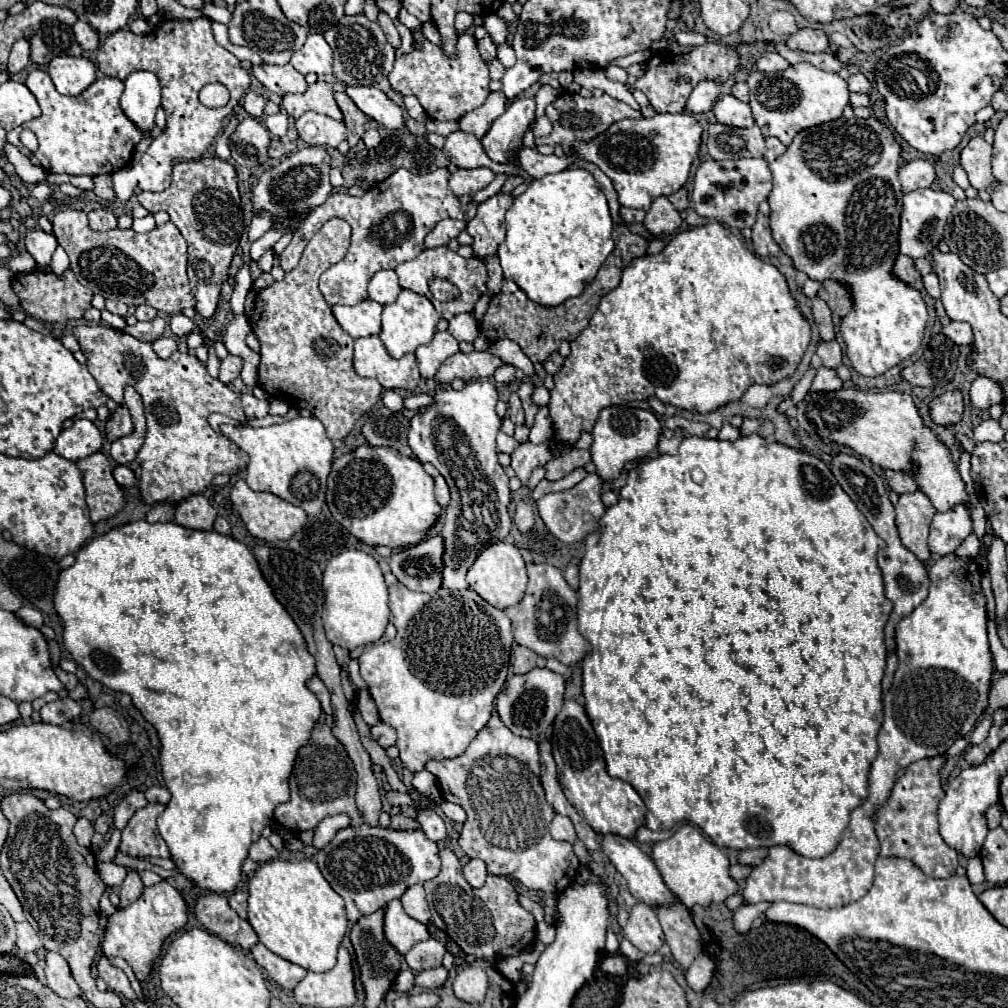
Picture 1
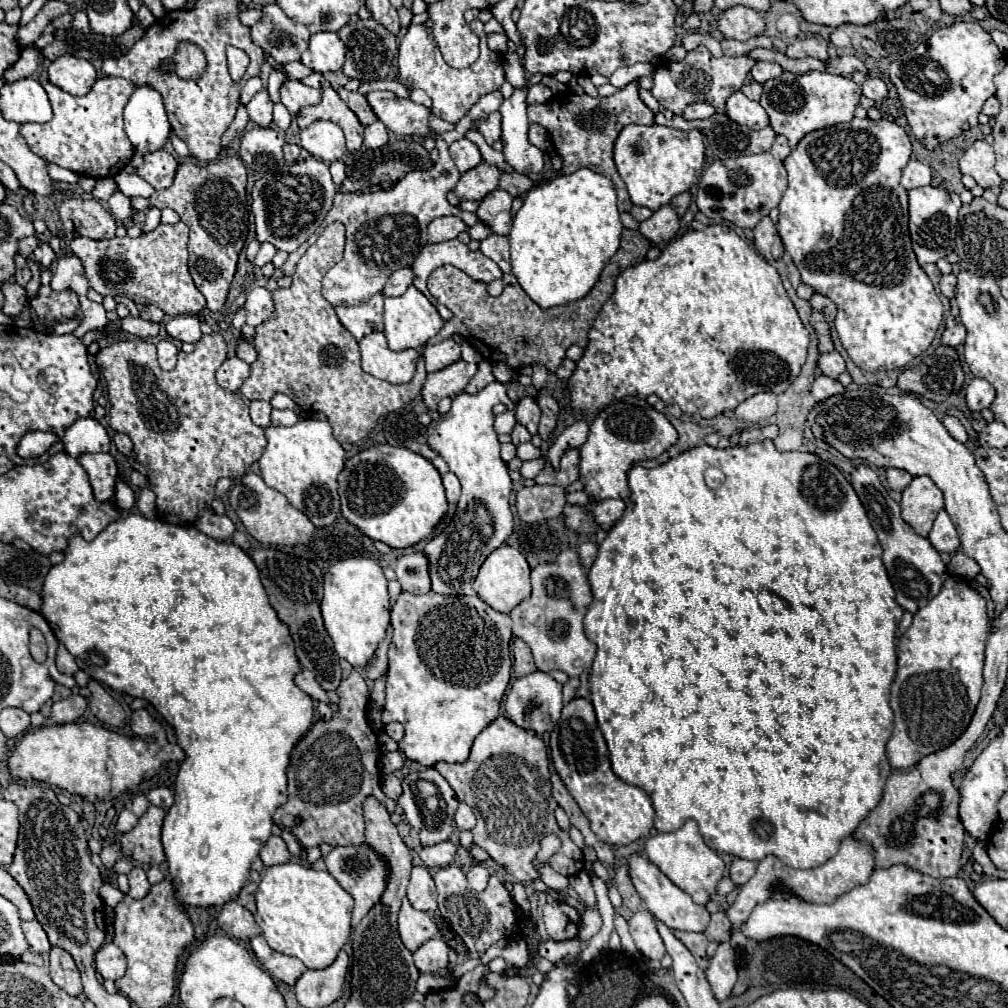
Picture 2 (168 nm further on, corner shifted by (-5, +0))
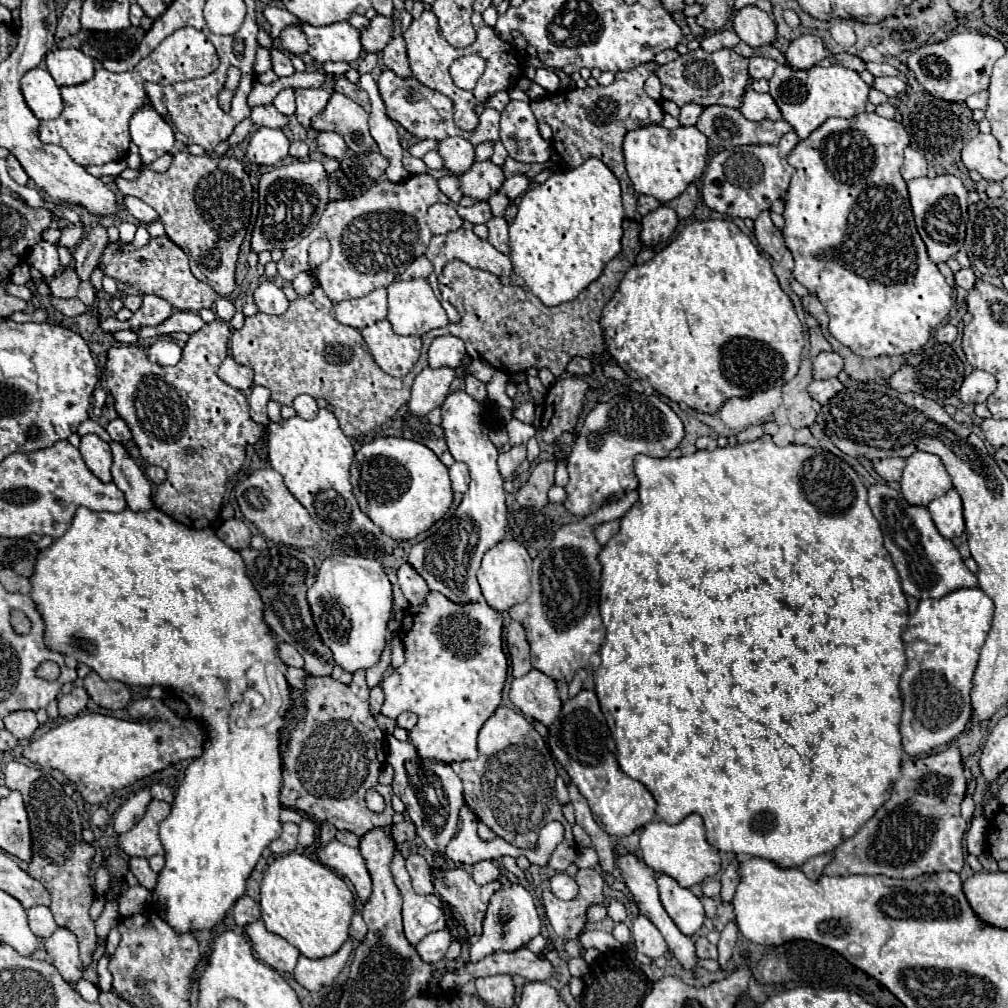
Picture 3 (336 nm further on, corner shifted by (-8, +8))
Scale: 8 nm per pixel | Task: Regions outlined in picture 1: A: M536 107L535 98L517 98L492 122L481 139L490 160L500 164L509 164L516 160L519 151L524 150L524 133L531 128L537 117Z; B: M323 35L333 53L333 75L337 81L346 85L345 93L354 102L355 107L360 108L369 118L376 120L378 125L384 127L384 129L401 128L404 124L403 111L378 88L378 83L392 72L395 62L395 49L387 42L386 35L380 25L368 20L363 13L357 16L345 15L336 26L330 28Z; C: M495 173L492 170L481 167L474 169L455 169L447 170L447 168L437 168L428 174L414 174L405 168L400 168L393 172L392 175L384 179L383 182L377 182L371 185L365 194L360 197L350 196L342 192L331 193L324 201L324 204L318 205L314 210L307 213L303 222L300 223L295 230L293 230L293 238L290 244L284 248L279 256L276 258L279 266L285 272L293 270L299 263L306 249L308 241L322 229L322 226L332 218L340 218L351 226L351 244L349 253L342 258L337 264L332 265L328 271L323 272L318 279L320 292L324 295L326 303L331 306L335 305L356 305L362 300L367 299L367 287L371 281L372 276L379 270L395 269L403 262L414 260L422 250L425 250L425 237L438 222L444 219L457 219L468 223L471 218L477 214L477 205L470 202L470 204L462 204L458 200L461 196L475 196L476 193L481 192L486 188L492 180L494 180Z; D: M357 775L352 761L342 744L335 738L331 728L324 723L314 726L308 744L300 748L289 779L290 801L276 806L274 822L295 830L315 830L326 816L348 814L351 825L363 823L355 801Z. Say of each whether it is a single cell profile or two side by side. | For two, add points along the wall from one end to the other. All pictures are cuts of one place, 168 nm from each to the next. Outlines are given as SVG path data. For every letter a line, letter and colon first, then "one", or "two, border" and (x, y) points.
A: one
B: two, border (346, 85), (374, 85), (377, 87)
C: two, border (448, 171), (446, 185), (458, 197)
D: one

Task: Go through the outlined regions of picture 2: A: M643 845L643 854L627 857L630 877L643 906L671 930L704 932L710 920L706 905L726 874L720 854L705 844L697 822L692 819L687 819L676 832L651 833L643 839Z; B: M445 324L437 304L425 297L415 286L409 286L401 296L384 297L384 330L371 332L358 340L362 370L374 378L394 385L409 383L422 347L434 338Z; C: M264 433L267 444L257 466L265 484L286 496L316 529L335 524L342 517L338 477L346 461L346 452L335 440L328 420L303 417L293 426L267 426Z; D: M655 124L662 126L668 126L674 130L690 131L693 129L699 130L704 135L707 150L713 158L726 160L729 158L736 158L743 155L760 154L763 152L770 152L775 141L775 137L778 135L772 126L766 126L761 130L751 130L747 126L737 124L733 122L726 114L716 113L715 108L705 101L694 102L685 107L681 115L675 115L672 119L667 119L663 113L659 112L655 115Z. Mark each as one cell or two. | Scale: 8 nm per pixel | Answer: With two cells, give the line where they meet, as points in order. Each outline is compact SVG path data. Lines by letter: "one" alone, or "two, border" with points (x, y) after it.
A: two, border (643, 854), (694, 901), (705, 905)
B: two, border (382, 331), (387, 346), (390, 349), (398, 350), (412, 347), (420, 350)
C: one
D: two, border (716, 113), (706, 118), (690, 120), (680, 115)

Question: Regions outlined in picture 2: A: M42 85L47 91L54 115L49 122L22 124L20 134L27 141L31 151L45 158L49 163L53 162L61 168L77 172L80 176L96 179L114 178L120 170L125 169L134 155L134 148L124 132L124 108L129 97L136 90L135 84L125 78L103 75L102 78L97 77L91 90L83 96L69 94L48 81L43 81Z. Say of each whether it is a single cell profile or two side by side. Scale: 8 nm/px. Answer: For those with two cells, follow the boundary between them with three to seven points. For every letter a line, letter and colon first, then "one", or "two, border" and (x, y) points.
A: one

